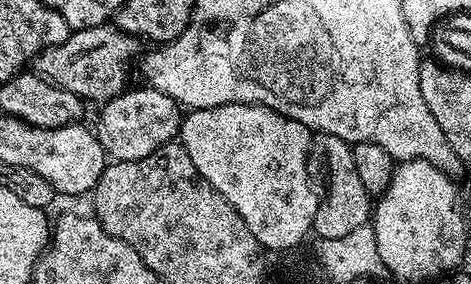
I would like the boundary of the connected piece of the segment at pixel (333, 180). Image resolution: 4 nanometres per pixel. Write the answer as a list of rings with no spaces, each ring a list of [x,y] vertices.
[[[322,134],[317,141],[319,161],[323,164],[323,181],[327,186],[321,189],[321,204],[315,216],[314,236],[319,239],[338,239],[348,235],[373,217],[373,197],[365,191],[357,176],[353,163],[353,148],[348,142],[337,139],[337,135]]]

